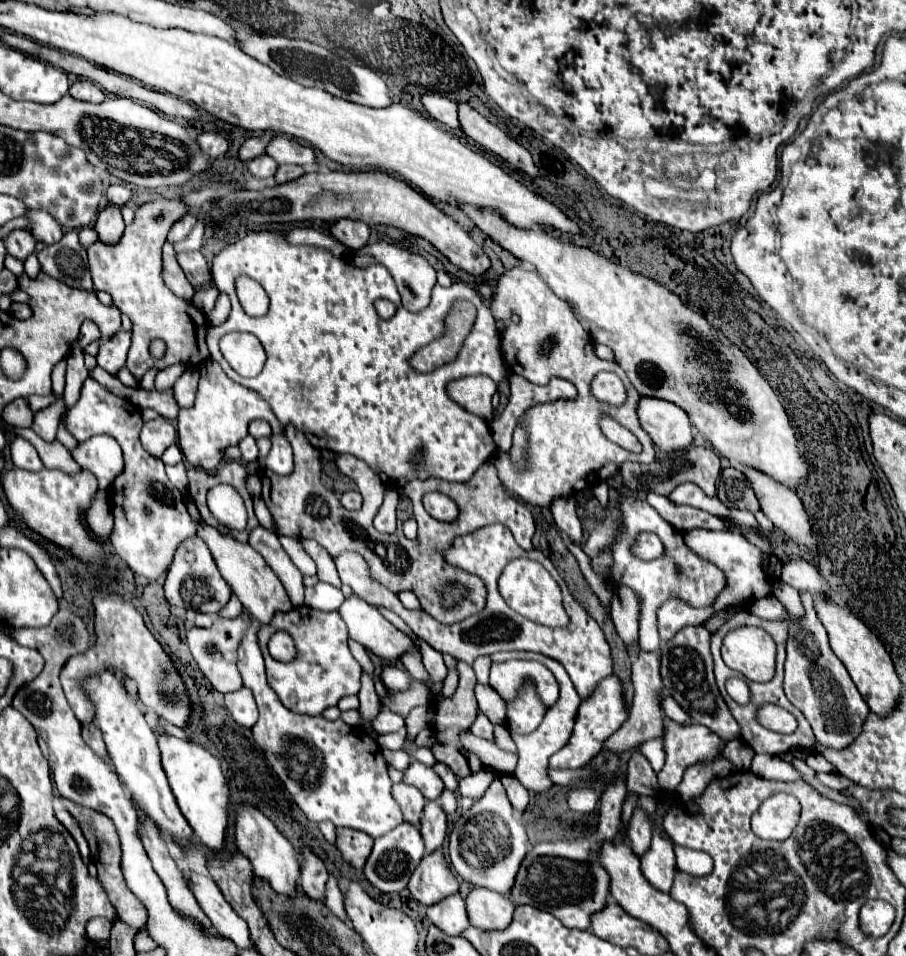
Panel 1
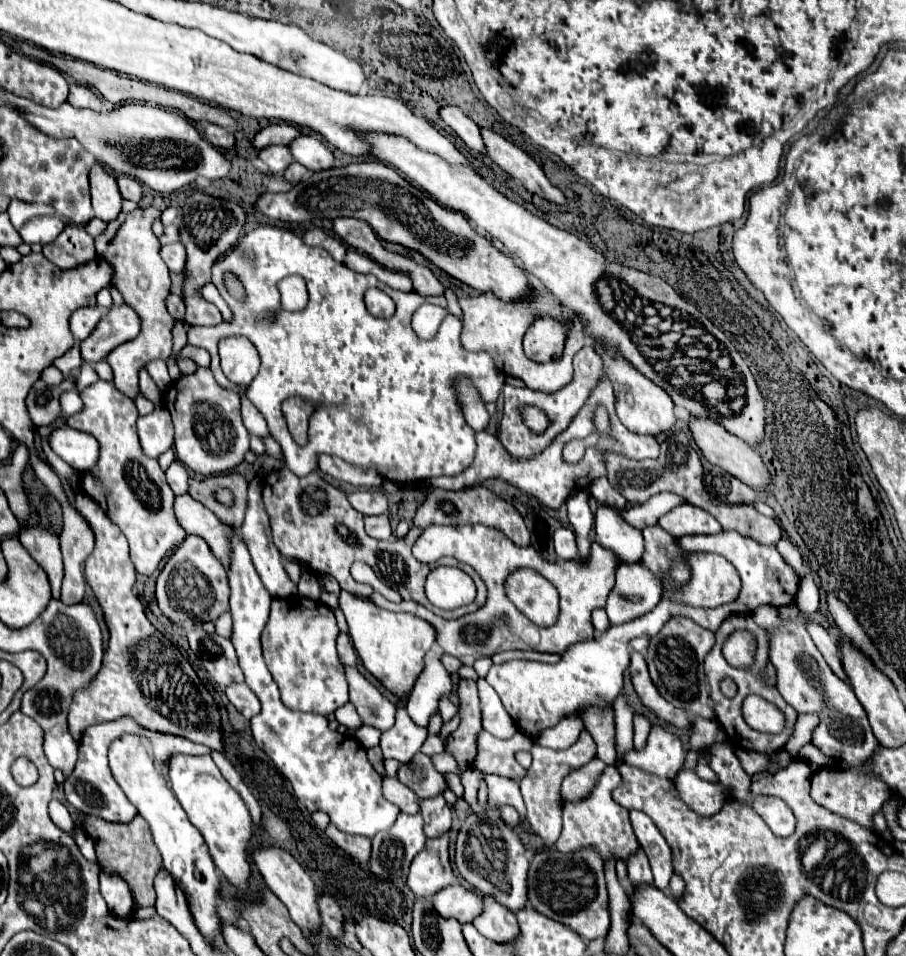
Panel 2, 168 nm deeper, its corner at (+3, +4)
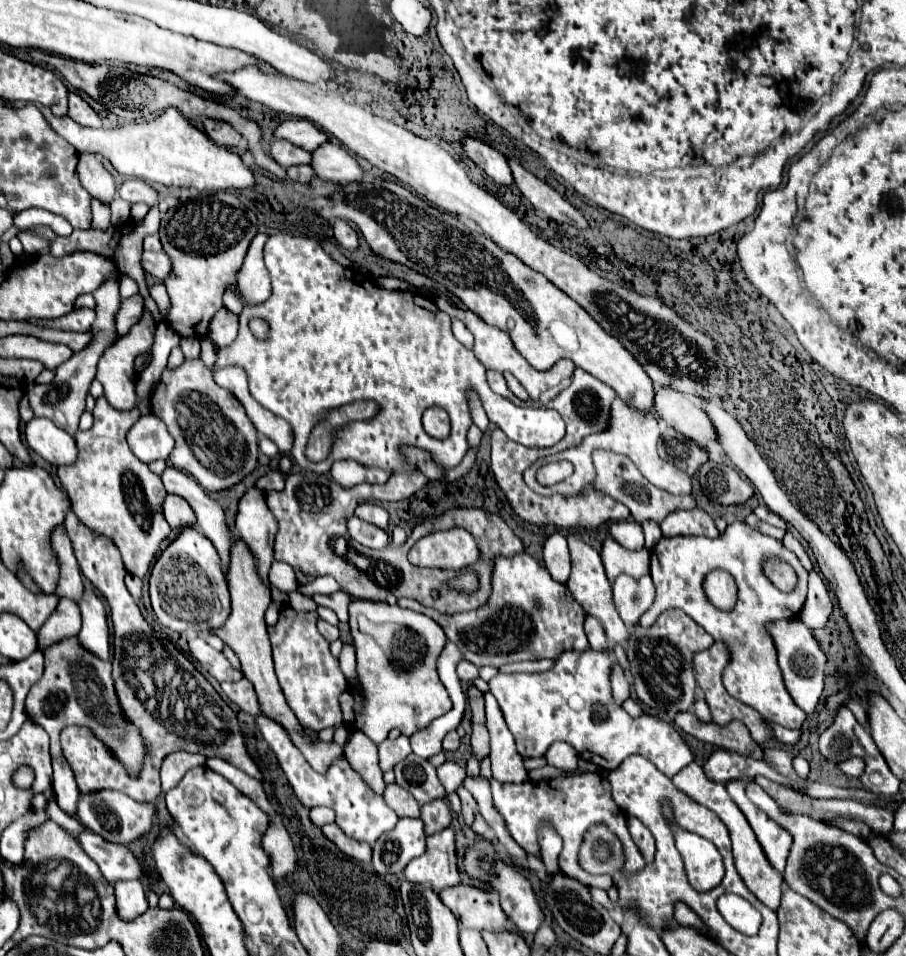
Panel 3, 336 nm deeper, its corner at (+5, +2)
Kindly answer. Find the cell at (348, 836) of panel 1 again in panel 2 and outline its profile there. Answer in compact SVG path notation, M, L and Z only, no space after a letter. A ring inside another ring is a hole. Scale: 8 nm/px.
M334 825L326 827L326 835L348 855L352 855L354 859L358 859L362 865L368 863L370 859L370 839L362 837L362 835L348 835L342 833L340 829L336 829Z

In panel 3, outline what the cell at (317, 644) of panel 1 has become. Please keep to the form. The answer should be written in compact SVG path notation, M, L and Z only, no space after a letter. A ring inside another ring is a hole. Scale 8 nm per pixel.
M292 607L280 611L280 619L274 627L268 627L268 637L272 643L274 669L286 703L298 717L298 721L312 731L322 731L328 727L342 725L340 693L348 687L344 673L340 671L338 659L330 653L330 643L316 629L318 615L296 613Z

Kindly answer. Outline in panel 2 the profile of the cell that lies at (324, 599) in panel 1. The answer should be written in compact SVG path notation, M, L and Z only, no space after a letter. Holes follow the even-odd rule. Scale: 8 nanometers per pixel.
M304 573L304 575L302 575L302 579L298 581L298 593L300 593L302 597L310 597L310 599L314 599L314 601L320 599L320 595L322 595L322 585L318 583L318 579L316 579L314 573Z

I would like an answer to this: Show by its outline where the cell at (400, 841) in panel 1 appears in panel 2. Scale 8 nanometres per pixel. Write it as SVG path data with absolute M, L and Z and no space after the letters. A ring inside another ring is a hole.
M400 813L396 823L372 837L370 871L382 879L396 879L408 873L408 867L416 853L424 849L422 815Z

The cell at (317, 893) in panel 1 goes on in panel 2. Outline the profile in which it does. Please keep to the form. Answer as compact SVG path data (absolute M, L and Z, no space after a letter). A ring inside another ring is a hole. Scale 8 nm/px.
M320 893L318 895L318 911L322 917L322 925L324 929L332 935L332 937L342 937L342 911L336 903L336 899L332 895Z

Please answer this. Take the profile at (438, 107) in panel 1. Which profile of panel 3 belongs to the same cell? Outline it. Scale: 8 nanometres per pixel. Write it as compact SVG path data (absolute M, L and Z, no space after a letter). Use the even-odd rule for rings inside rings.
M466 137L464 139L464 151L480 169L486 171L488 177L494 179L494 183L506 185L506 187L514 185L510 165L508 165L506 157L500 155L496 149L492 149L490 145L486 145L486 143L478 141L478 139Z

